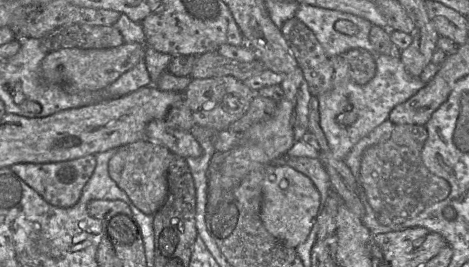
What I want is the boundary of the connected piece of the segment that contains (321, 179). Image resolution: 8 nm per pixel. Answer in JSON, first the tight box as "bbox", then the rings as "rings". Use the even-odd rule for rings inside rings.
{"bbox":[276,154,331,212],"rings":[[[288,154],[277,160],[276,164],[287,165],[307,176],[320,194],[318,212],[323,210],[331,191],[330,176],[319,158],[291,157]]]}

